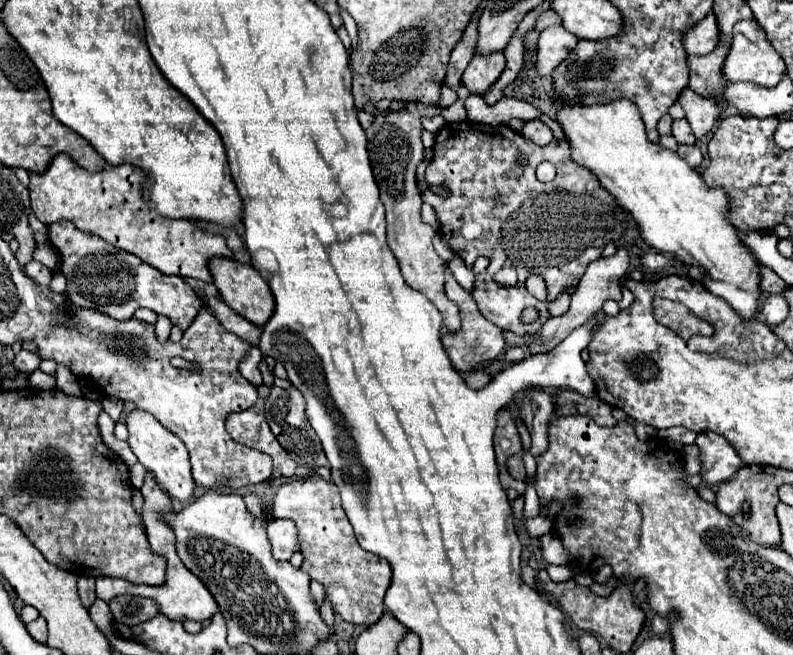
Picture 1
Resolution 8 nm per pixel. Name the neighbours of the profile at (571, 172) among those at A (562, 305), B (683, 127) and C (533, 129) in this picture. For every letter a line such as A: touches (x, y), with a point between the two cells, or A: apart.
A: touches (554, 300)
B: apart
C: touches (534, 142)

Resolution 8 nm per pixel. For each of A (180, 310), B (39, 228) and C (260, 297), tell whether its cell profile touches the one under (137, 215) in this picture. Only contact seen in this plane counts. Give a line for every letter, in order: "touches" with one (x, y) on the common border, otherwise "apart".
A: touches (117, 247)
B: touches (38, 219)
C: touches (213, 258)

